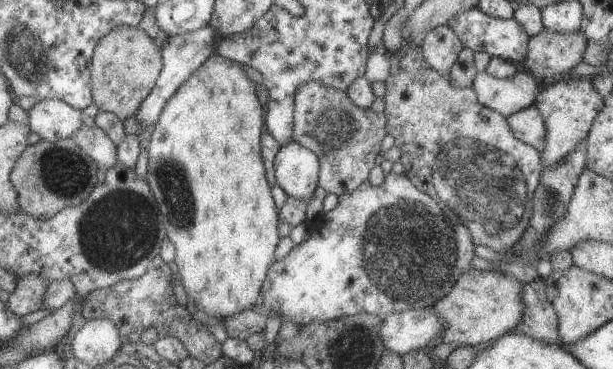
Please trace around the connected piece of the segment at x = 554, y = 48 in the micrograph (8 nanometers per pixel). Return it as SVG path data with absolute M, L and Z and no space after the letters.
M543 28L528 39L524 69L541 84L551 76L567 75L582 62L588 43L581 30L562 34Z

